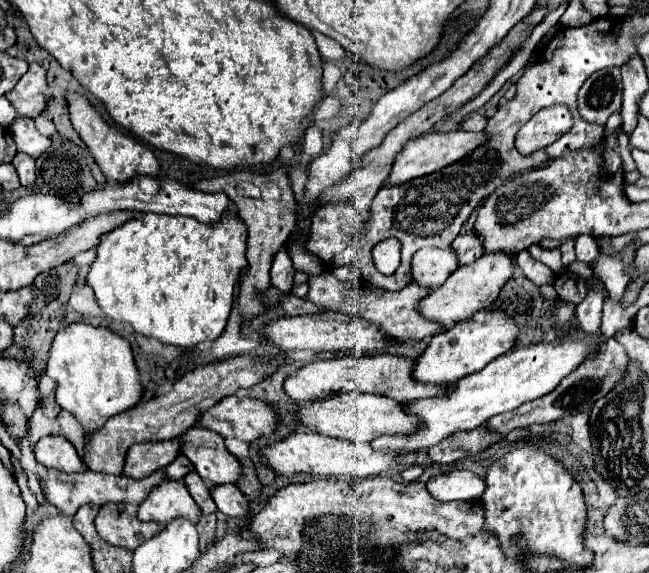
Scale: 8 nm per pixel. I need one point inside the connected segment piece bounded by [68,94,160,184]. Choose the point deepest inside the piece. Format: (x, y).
(120, 157)

